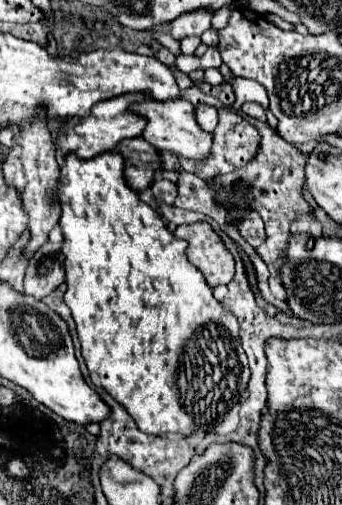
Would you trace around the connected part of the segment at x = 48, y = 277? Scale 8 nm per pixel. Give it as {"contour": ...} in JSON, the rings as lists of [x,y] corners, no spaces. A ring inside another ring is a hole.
{"contour":[[[46,242],[28,262],[24,276],[24,294],[42,300],[62,282],[64,282],[62,252],[58,248],[52,250],[52,242]]]}

